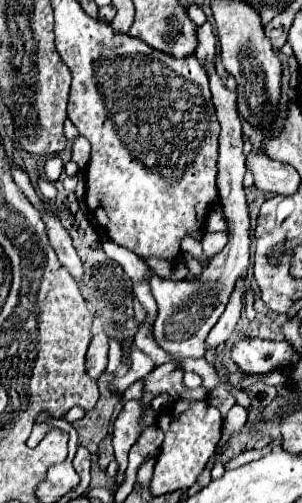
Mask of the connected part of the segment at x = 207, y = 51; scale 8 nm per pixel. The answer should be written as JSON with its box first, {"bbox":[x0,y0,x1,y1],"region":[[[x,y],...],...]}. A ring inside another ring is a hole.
{"bbox":[195,21,215,69],"region":[[[205,21],[205,25],[199,27],[199,45],[195,57],[201,61],[205,69],[209,63],[215,63],[215,35],[209,21]]]}

